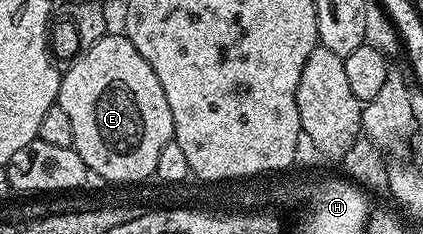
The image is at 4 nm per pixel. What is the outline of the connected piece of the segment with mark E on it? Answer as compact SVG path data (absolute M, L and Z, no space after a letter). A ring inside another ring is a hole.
M112 33L102 35L99 41L95 41L89 47L84 48L68 64L68 67L69 72L66 70L61 77L59 106L63 109L63 113L67 113L67 118L71 121L72 147L77 150L79 157L83 157L85 166L89 168L96 178L98 175L99 178L106 179L109 183L141 183L144 179L150 178L152 180L157 173L159 152L163 150L163 145L174 142L171 105L167 105L167 96L163 94L163 85L159 85L159 77L155 77L155 69L151 69L151 65L147 65L147 61L143 61L143 56L140 55L139 49L135 49L135 45L131 45L131 41L121 33L117 33L117 35L112 35Z

